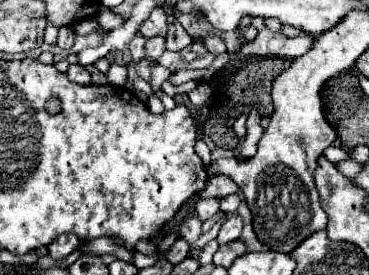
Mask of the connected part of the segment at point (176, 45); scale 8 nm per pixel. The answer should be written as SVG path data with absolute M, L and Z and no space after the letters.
M170 22L168 28L170 29L166 36L166 50L178 52L189 44L192 44L193 39L187 34L183 27L178 24L178 22Z

